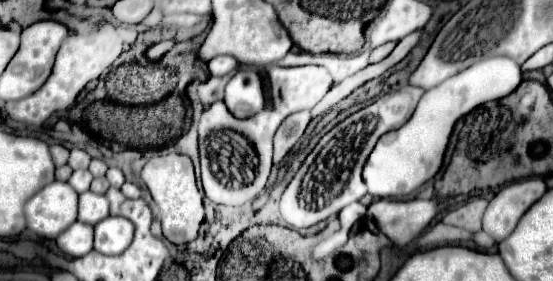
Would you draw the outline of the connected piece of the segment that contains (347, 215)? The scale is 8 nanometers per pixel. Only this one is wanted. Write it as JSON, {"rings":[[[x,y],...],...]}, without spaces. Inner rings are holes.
{"rings":[[[354,202],[350,206],[346,206],[340,214],[338,214],[338,220],[340,220],[340,232],[342,234],[348,234],[352,224],[358,222],[362,216],[366,214],[366,206],[360,204],[360,202]]]}

